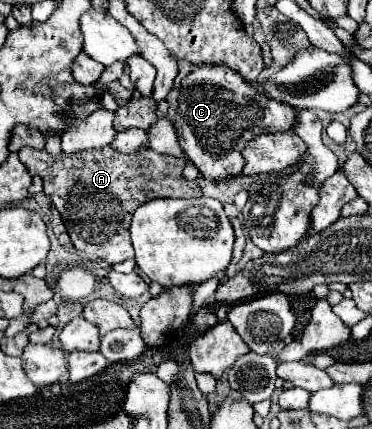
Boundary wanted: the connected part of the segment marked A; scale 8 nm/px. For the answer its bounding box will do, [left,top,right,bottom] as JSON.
[18,146,202,264]

